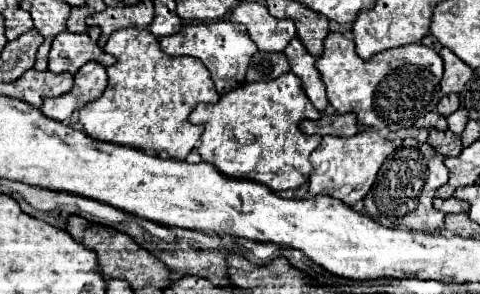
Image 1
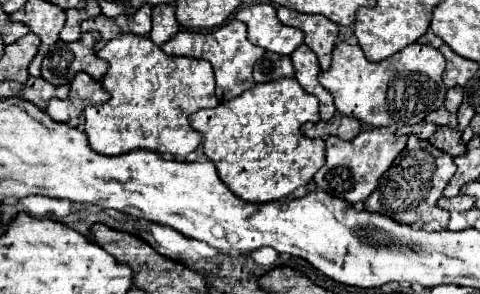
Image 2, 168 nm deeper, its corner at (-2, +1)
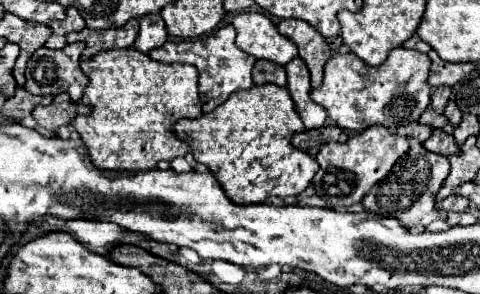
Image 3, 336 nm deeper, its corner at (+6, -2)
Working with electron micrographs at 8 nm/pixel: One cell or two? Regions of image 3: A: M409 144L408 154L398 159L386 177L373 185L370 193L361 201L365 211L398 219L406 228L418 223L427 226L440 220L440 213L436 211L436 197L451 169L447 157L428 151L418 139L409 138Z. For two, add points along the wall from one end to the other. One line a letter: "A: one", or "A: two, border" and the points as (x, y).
A: one

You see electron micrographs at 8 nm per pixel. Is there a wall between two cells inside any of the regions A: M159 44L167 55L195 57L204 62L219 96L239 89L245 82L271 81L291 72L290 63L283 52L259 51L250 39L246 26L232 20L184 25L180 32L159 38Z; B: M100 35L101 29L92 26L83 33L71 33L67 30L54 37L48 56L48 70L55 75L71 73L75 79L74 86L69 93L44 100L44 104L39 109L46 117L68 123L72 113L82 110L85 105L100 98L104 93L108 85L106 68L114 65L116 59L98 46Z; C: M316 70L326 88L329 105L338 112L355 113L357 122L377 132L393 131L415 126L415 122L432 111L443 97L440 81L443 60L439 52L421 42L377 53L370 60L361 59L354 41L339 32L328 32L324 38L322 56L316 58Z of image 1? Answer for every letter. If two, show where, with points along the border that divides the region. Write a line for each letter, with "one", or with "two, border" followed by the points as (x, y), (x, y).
A: two, border (258, 50), (249, 60), (244, 75), (245, 81)
B: two, border (105, 68), (94, 60), (89, 60), (75, 75)
C: one

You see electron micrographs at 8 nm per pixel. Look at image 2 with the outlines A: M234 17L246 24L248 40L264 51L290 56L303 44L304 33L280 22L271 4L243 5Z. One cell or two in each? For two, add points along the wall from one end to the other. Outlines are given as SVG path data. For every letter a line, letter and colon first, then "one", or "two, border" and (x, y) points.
A: one

